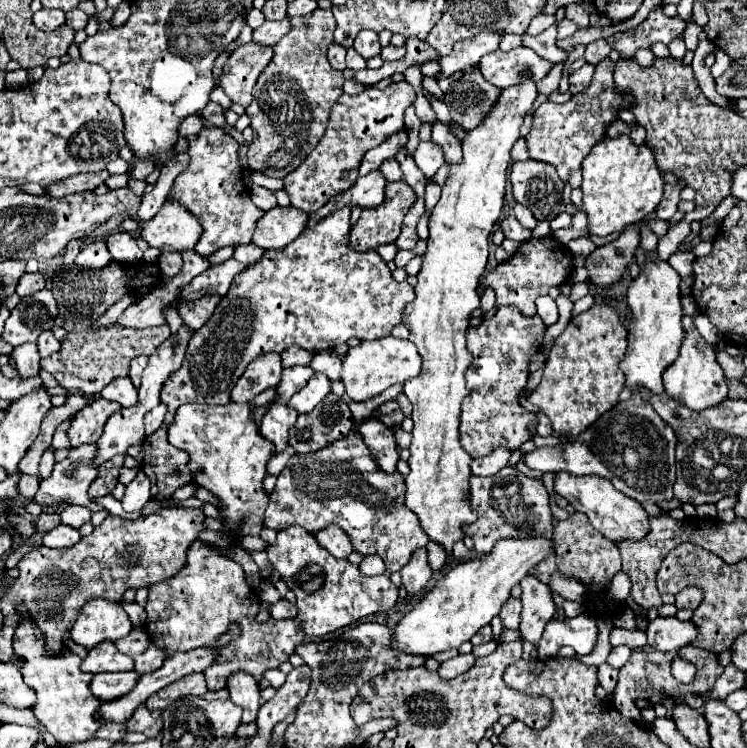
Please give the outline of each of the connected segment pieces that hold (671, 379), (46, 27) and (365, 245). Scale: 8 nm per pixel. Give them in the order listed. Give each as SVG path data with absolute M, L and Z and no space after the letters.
M698 331L686 333L684 345L680 347L680 357L676 359L676 365L670 365L664 371L664 389L672 399L676 399L678 403L682 403L694 411L704 411L708 407L716 407L724 399L728 399L728 385L726 385L722 367L716 361L716 349L714 349L714 345L708 345Z
M40 9L34 13L34 25L42 31L54 31L64 23L64 11L60 9Z
M406 181L386 183L384 203L374 209L362 209L360 219L350 231L350 245L356 251L368 251L384 243L394 243L414 203L416 193Z

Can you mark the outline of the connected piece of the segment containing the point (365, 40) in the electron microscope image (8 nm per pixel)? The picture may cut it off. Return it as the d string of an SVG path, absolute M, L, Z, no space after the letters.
M360 31L354 39L352 45L364 59L370 59L380 53L380 43L378 43L378 33L376 31Z

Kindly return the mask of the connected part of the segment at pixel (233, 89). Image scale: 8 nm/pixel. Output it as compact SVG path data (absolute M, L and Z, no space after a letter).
M254 41L240 45L232 51L218 79L220 87L232 99L232 103L238 103L242 107L250 105L252 87L260 77L262 69L266 69L266 65L270 63L272 53L272 47L264 47Z

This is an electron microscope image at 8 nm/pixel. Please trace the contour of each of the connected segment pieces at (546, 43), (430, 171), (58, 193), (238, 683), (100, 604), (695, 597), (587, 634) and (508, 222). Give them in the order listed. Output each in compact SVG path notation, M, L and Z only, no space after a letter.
M556 23L537 36L524 34L523 45L552 63L560 63L568 59L568 51L562 51L560 47L556 47Z
M420 141L414 151L414 161L426 177L432 177L444 163L444 151L434 141Z
M106 169L100 171L100 173L80 173L80 175L72 175L72 177L60 181L60 183L56 183L56 185L46 187L46 191L52 197L64 197L64 195L72 195L72 193L86 193L86 191L94 191L108 177L110 177L110 173Z
M234 671L228 677L226 689L230 693L230 699L244 709L242 723L256 721L256 715L260 709L260 687L258 687L256 679L246 671L240 671L240 673Z
M94 599L82 607L80 617L72 627L72 641L86 649L96 647L100 641L116 641L132 631L132 621L124 607L116 601Z
M687 587L676 596L675 605L678 610L691 608L695 610L703 599L702 591L697 587Z
M578 615L572 619L552 619L548 621L542 639L538 643L538 657L548 659L558 653L558 647L570 645L578 655L588 655L594 651L598 639L596 621L588 615Z
M506 217L506 219L502 219L500 227L502 227L506 239L514 239L514 241L520 241L520 243L522 243L522 241L528 241L528 239L532 237L532 231L526 229L524 225L520 225L520 221L518 221L516 217Z

